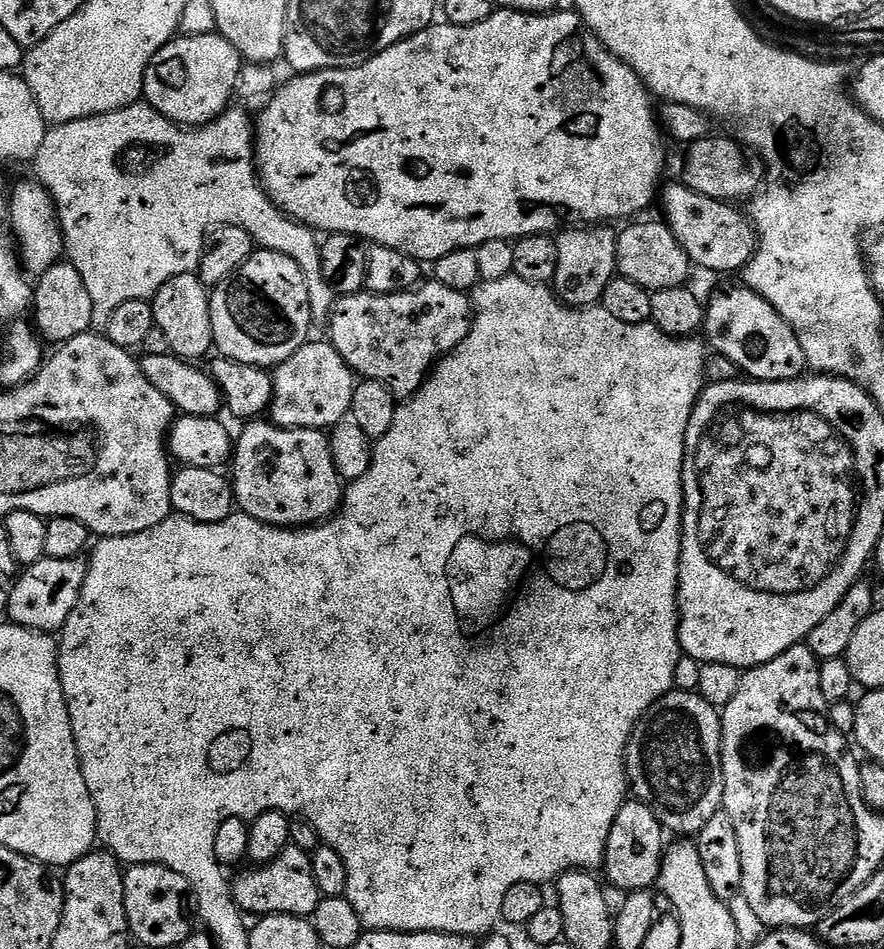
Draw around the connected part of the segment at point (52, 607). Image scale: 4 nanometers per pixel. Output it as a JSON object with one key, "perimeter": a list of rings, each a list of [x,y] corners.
{"perimeter":[[[45,558],[36,564],[27,565],[19,573],[18,579],[15,581],[17,584],[11,585],[8,593],[7,619],[13,624],[35,632],[59,633],[70,618],[74,606],[80,600],[80,591],[87,573],[88,561],[84,558],[75,560]]]}

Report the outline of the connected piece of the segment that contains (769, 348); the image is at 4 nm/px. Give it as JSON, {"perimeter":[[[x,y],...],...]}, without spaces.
{"perimeter":[[[737,284],[716,291],[706,302],[702,332],[712,343],[712,352],[734,362],[745,377],[766,382],[799,380],[808,368],[808,359],[794,330],[764,298]]]}

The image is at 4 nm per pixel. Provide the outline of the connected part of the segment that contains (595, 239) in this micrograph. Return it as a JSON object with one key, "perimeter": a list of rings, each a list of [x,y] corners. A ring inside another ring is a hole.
{"perimeter":[[[572,226],[555,237],[558,246],[558,268],[554,281],[556,297],[571,308],[599,305],[611,280],[617,279],[616,238],[608,226]]]}

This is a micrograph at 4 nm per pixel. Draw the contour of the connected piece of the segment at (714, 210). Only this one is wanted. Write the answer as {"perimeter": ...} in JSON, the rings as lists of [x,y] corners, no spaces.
{"perimeter":[[[682,182],[672,184],[664,192],[664,216],[669,231],[682,246],[697,269],[705,268],[708,272],[739,273],[752,261],[756,253],[758,237],[749,217],[739,212],[739,207],[723,200],[706,198],[690,190]]]}

